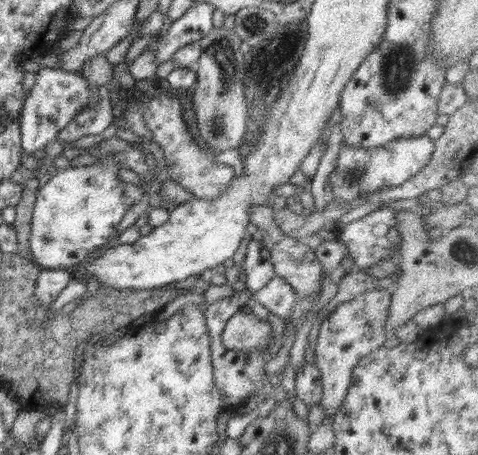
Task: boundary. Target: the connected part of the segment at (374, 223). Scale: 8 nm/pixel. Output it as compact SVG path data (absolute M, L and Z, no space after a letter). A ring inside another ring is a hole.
M386 206L378 208L362 218L343 225L335 232L336 238L346 245L354 270L366 271L372 268L374 263L393 257L396 244L401 242L401 236L396 229L396 213L397 211Z

